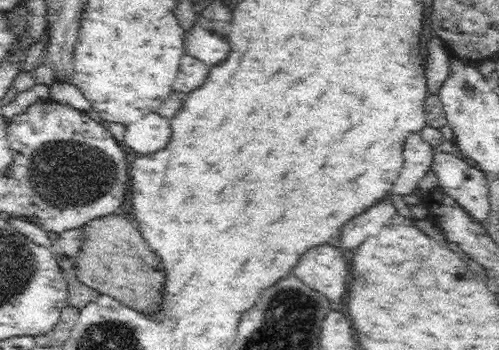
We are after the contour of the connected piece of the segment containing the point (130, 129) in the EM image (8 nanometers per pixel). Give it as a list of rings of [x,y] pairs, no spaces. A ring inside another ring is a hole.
[[[155,112],[125,127],[126,145],[134,152],[158,151],[170,139],[170,119]]]

